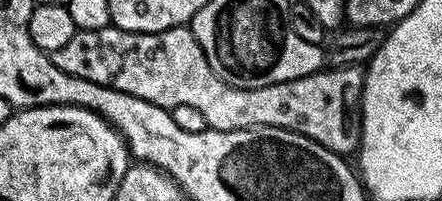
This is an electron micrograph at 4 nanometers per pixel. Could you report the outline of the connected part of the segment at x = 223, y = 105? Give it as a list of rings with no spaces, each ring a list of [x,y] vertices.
[[[114,25],[88,31],[76,30],[75,36],[67,44],[54,51],[53,58],[57,69],[73,77],[93,81],[93,85],[112,87],[121,93],[141,97],[141,101],[149,101],[158,107],[170,109],[177,105],[190,105],[205,116],[208,128],[212,131],[236,131],[250,127],[289,129],[344,157],[350,156],[350,151],[352,154],[359,146],[359,136],[353,133],[353,117],[358,116],[359,101],[363,98],[365,71],[359,65],[332,66],[330,69],[315,71],[309,77],[290,79],[277,85],[234,87],[213,73],[201,45],[197,45],[197,37],[187,25],[170,27],[157,33],[126,31]]]

